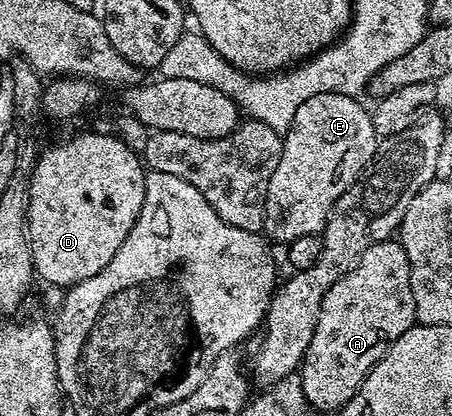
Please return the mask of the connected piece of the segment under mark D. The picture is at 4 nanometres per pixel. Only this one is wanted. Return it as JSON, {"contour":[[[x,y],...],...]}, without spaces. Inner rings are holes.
{"contour":[[[87,131],[84,135],[75,135],[72,139],[67,139],[64,143],[49,148],[48,151],[40,150],[35,161],[35,168],[31,174],[31,184],[27,186],[29,201],[25,212],[27,242],[31,245],[31,265],[34,274],[38,278],[40,275],[44,284],[70,289],[75,284],[101,273],[101,269],[105,269],[105,265],[109,265],[109,261],[113,261],[113,253],[117,253],[117,249],[121,249],[121,241],[125,241],[125,237],[129,237],[129,229],[133,229],[133,225],[141,213],[141,205],[145,201],[146,180],[145,164],[142,158],[112,133],[102,135],[99,131]]]}

